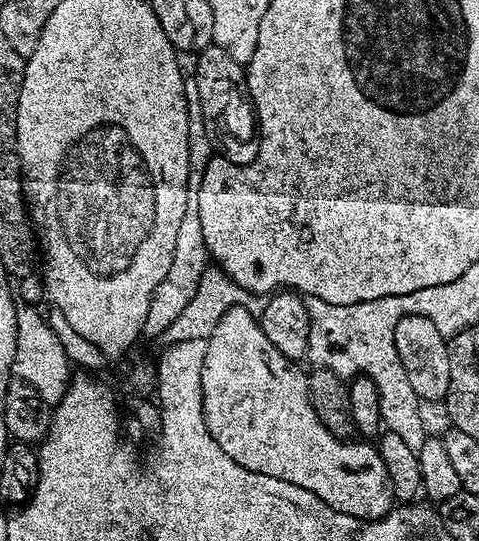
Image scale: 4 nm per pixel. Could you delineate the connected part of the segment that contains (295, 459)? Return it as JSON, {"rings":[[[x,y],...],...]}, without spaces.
{"rings":[[[232,306],[223,316],[223,320],[219,320],[219,324],[215,324],[215,332],[207,339],[207,356],[203,356],[201,395],[203,396],[205,423],[211,432],[211,436],[217,441],[219,448],[223,448],[223,452],[227,452],[227,456],[231,456],[231,460],[235,460],[235,464],[243,464],[243,468],[247,468],[251,472],[263,472],[263,476],[275,476],[279,480],[287,480],[291,484],[299,484],[299,488],[307,488],[311,492],[315,492],[315,496],[319,496],[319,500],[323,500],[323,504],[335,508],[335,512],[343,512],[347,516],[355,516],[356,518],[364,518],[366,520],[384,518],[393,509],[395,499],[393,489],[389,486],[387,468],[381,459],[380,449],[365,440],[332,438],[327,432],[327,428],[323,428],[315,408],[311,408],[309,379],[306,371],[304,369],[301,371],[297,366],[300,365],[294,359],[283,356],[283,352],[279,352],[279,348],[275,348],[275,344],[271,344],[271,340],[267,340],[267,336],[263,336],[263,328],[254,314],[247,312],[247,308],[242,306]]]}

